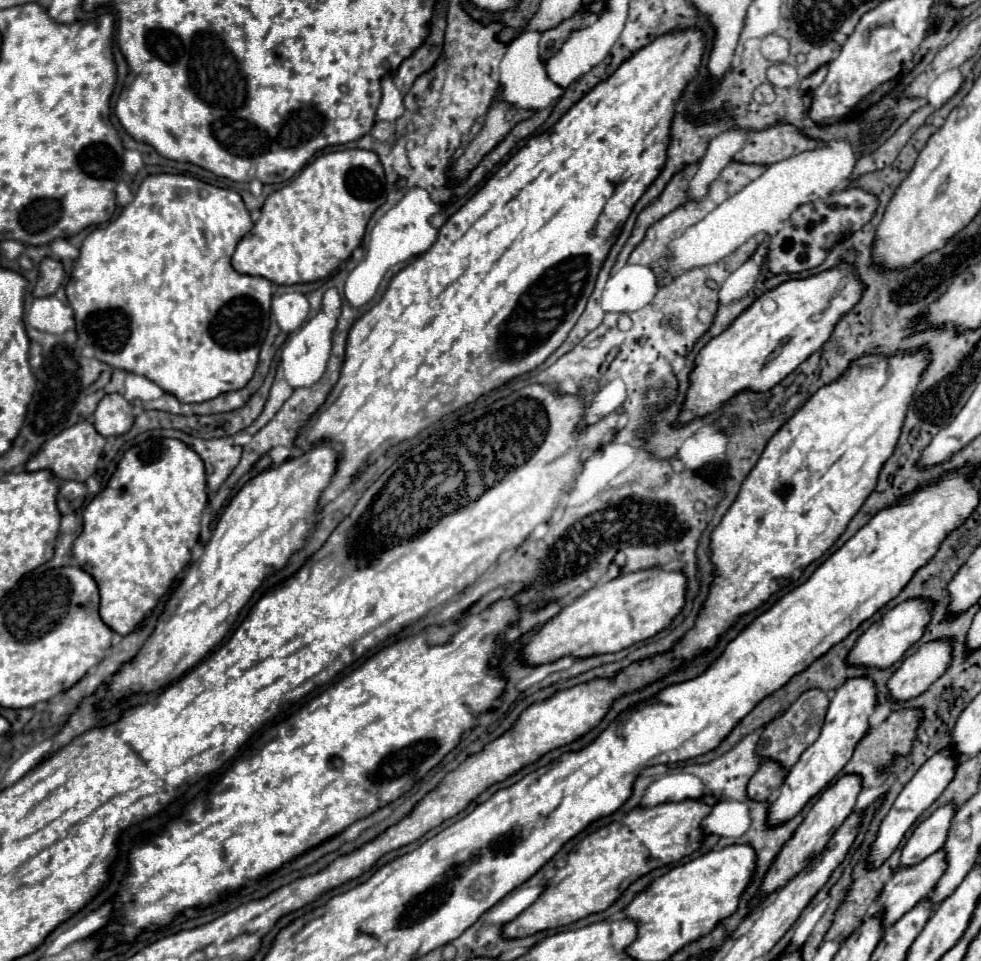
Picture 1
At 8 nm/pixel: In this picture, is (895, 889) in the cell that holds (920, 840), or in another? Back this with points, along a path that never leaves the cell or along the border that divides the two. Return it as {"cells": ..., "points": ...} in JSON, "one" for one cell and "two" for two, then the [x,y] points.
{"cells":"two","points":[[901,867],[912,867],[914,864],[922,862],[930,854],[943,849]]}

